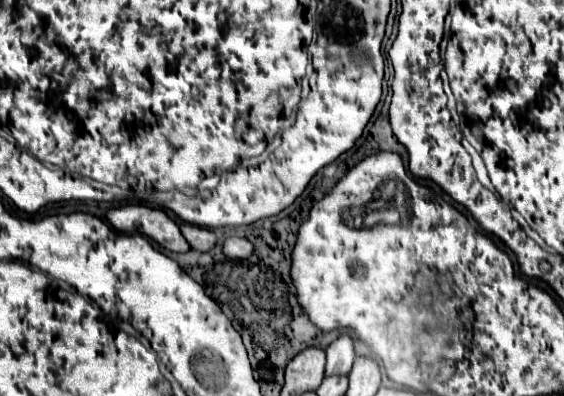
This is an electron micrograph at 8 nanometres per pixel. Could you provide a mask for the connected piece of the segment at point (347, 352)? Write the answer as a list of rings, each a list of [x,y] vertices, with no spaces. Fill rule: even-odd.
[[[346,335],[338,337],[338,341],[330,343],[326,349],[326,369],[324,377],[330,375],[348,375],[354,363],[354,341]]]

